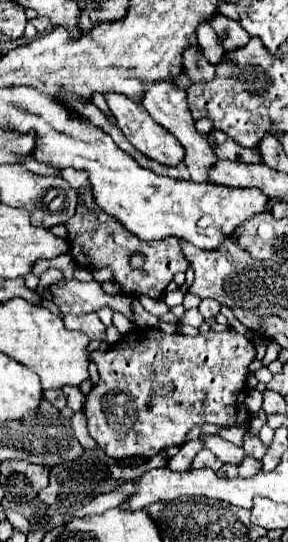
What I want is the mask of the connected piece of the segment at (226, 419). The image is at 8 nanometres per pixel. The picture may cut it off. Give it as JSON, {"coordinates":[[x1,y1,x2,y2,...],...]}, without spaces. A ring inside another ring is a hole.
{"coordinates":[[133,327,127,335,123,335,117,343,113,343,107,351,93,351,91,359,99,367,99,383,93,385,85,399,83,413,87,417,89,435,97,441,97,445,111,455,113,459,129,459,143,457,149,459,163,449,173,445,183,445,185,435,193,425,213,423,221,427,241,427,245,431,243,449,247,455,261,459,265,455,265,445,259,437,247,435,249,411,243,403,247,395,247,365,255,359,255,347,251,339,239,335,237,331,207,331,195,337,183,333,165,333,155,327]]}

